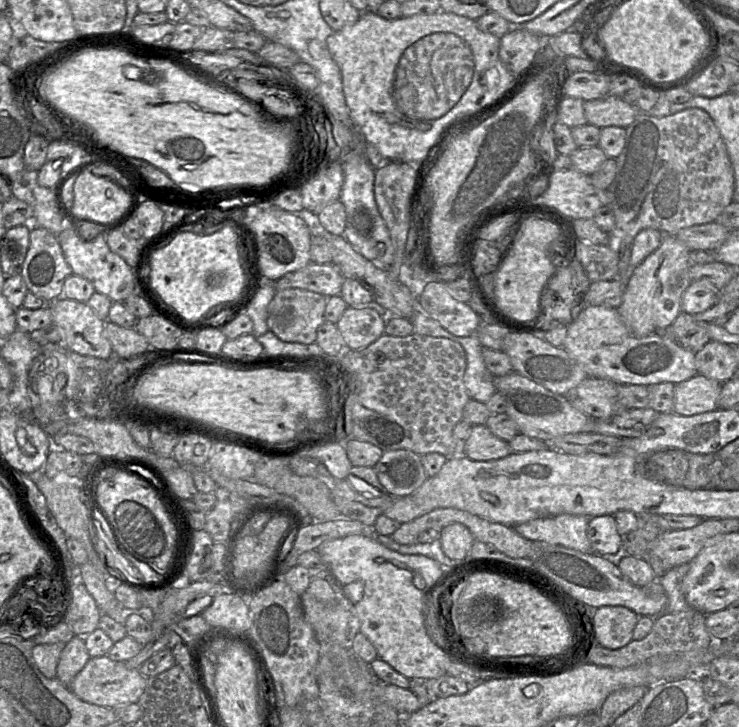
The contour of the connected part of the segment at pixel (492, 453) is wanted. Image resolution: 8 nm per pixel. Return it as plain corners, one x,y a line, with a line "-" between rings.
474,425
463,446
463,455
475,461
501,459
511,453
509,443
495,436
486,425

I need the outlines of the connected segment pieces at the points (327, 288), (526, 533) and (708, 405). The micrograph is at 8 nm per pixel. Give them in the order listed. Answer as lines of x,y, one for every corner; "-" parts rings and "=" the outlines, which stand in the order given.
310,262
305,267
289,272
274,282
276,291
301,288
330,297
340,295
344,277
332,264
=
560,514
537,518
512,526
522,537
534,542
560,545
585,554
595,554
587,537
590,517
=
695,375
675,385
672,412
680,416
713,412
718,409
721,389
721,383
702,375

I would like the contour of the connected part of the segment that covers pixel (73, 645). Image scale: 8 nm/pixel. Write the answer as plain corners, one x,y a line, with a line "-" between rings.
74,636
65,644
57,665
56,677
66,686
70,686
75,676
84,668
90,656
84,638

